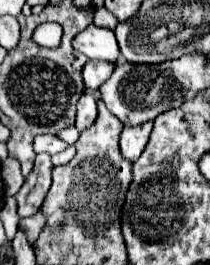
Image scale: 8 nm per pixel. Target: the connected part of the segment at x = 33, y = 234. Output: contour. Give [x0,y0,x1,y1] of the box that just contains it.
[19,212,45,244]

